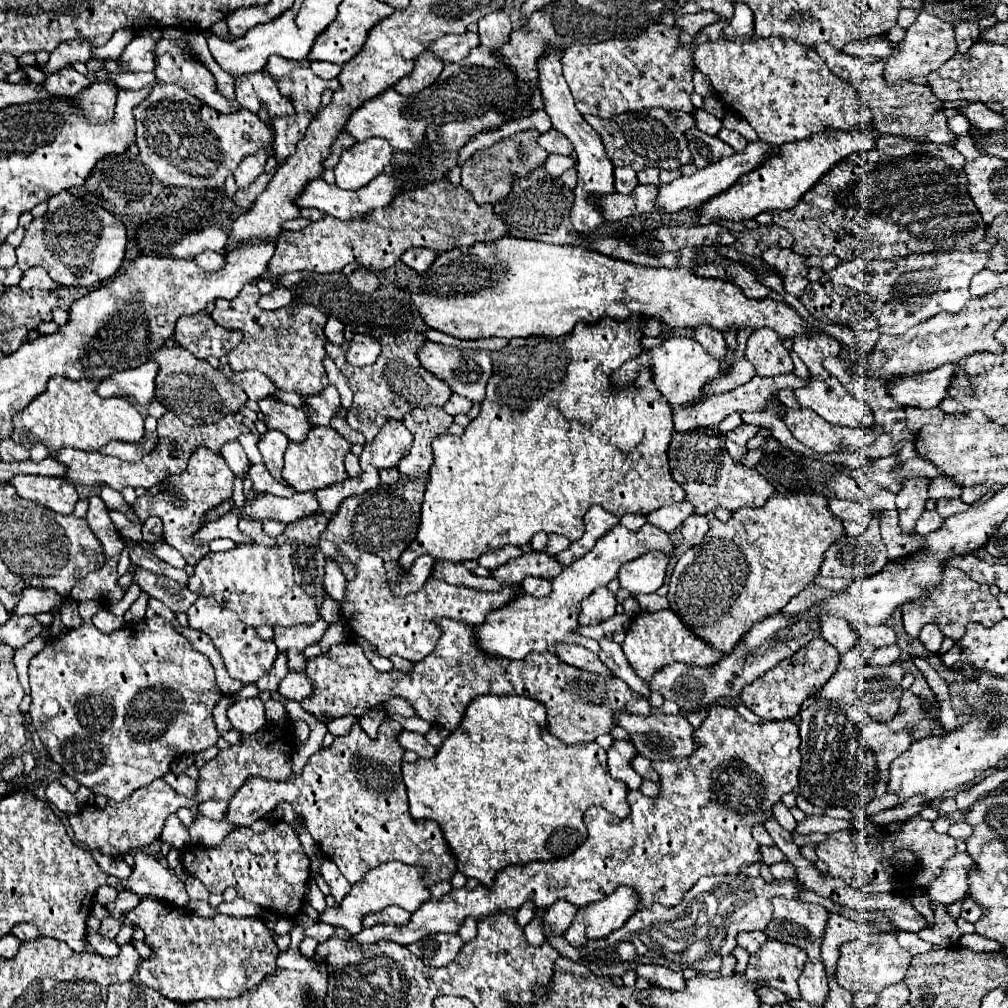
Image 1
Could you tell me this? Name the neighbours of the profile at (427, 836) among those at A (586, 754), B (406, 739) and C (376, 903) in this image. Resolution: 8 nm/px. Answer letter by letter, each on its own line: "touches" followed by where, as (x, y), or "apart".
A: touches (426, 818)
B: touches (398, 741)
C: touches (401, 862)

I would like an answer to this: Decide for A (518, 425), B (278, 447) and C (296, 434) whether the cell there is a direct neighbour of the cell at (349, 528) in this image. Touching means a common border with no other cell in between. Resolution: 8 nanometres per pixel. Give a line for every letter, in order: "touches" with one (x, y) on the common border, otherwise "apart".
A: touches (413, 561)
B: apart
C: apart

